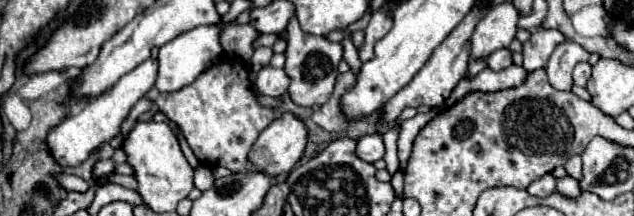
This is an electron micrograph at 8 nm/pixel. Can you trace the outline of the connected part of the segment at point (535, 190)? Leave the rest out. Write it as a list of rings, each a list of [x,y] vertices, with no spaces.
[[[550,173],[548,175],[542,175],[536,181],[532,181],[530,187],[528,187],[528,193],[538,195],[538,197],[546,197],[546,195],[550,195],[554,191],[556,191],[556,179]]]

